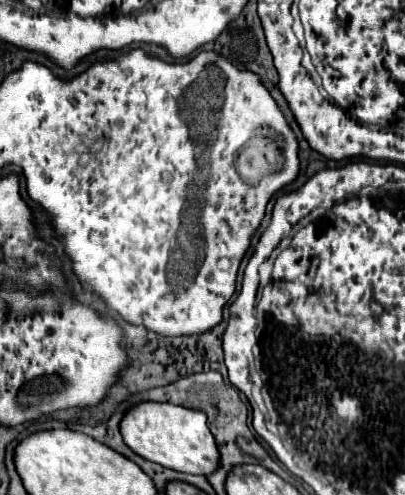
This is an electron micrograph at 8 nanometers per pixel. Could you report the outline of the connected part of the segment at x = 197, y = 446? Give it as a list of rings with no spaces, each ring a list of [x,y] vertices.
[[[141,403],[125,415],[121,421],[121,433],[125,443],[137,455],[173,471],[207,477],[221,465],[221,455],[203,411],[185,409],[171,403]]]

